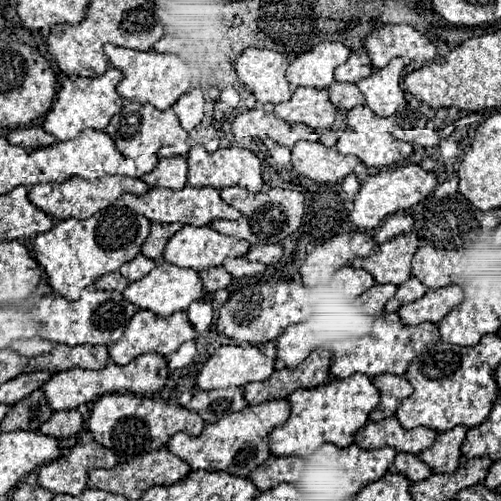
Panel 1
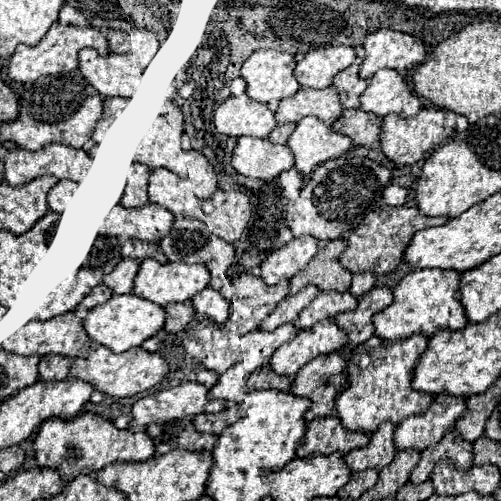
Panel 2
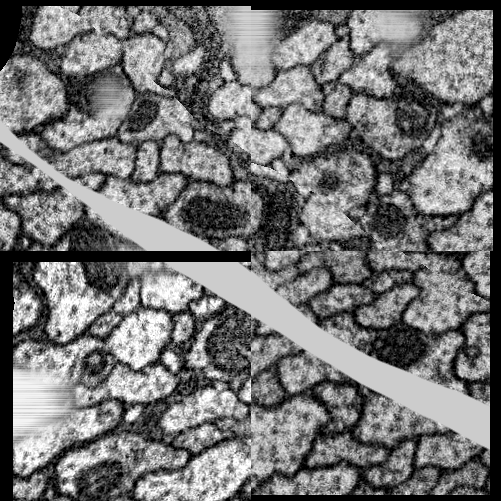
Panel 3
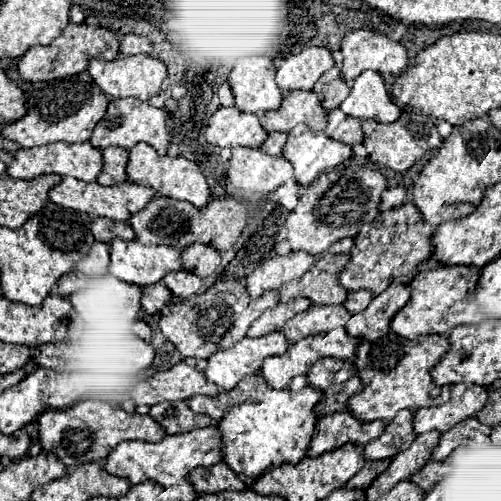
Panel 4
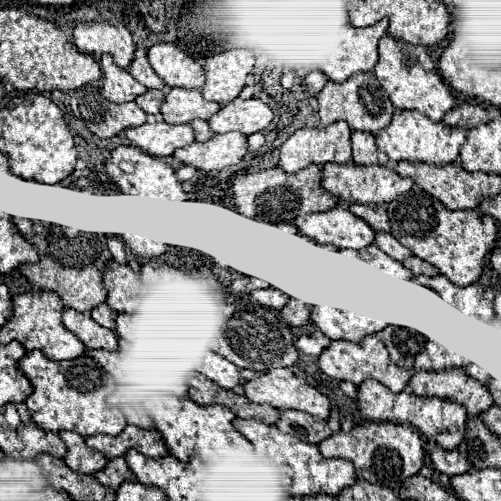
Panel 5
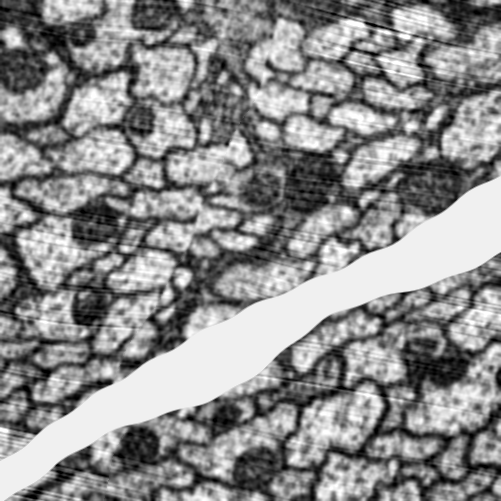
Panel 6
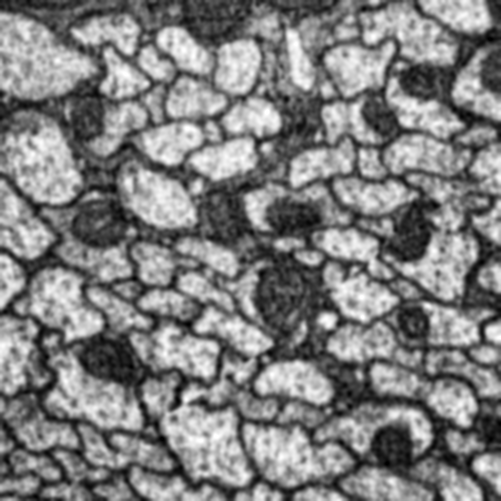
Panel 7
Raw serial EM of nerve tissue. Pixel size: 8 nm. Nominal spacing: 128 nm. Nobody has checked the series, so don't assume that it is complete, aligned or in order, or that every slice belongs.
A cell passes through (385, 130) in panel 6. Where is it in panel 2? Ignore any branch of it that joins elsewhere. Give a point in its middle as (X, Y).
(313, 144)

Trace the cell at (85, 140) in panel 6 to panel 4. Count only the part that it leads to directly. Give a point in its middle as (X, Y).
(78, 160)

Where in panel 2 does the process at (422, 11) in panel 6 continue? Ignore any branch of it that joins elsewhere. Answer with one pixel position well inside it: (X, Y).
(386, 49)

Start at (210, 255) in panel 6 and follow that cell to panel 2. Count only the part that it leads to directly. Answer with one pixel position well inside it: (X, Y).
(179, 315)

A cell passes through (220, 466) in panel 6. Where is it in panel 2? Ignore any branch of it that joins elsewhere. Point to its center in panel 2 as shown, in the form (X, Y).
(164, 481)

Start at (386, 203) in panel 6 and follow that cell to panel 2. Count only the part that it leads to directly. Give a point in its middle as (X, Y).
(326, 270)

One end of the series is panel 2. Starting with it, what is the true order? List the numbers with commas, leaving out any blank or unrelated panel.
2, 4, 3, 7, 5, 1, 6

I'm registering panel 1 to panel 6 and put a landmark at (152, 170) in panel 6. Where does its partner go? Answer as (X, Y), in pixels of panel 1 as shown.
(179, 171)

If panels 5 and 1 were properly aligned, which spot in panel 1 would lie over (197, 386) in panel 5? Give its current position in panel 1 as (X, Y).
(308, 369)

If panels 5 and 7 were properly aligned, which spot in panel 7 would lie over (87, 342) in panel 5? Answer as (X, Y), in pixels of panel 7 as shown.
(102, 317)

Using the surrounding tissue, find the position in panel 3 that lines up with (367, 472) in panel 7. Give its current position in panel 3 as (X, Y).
(133, 500)

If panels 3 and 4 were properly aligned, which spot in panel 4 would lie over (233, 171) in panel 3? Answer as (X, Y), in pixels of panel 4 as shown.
(217, 188)

